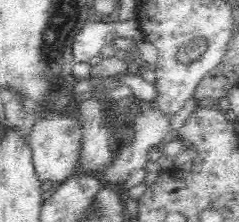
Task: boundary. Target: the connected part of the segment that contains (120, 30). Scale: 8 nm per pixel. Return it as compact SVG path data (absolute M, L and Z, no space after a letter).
M134 19L113 23L88 20L72 42L72 60L74 63L88 63L109 43L116 39L131 39L132 36L136 41L142 40L142 31Z

